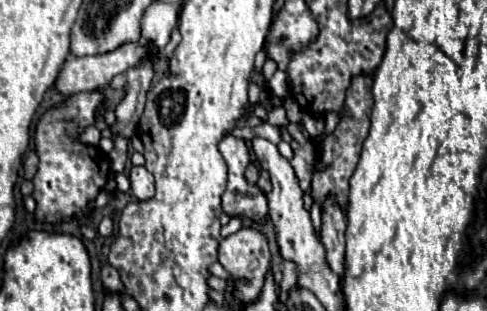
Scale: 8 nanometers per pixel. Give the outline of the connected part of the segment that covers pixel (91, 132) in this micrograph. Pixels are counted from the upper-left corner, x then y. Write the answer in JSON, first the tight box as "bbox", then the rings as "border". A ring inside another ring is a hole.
{"bbox":[80,126,101,147],"border":[[[89,126],[80,135],[80,141],[89,146],[98,147],[101,137],[101,132],[95,126]]]}

